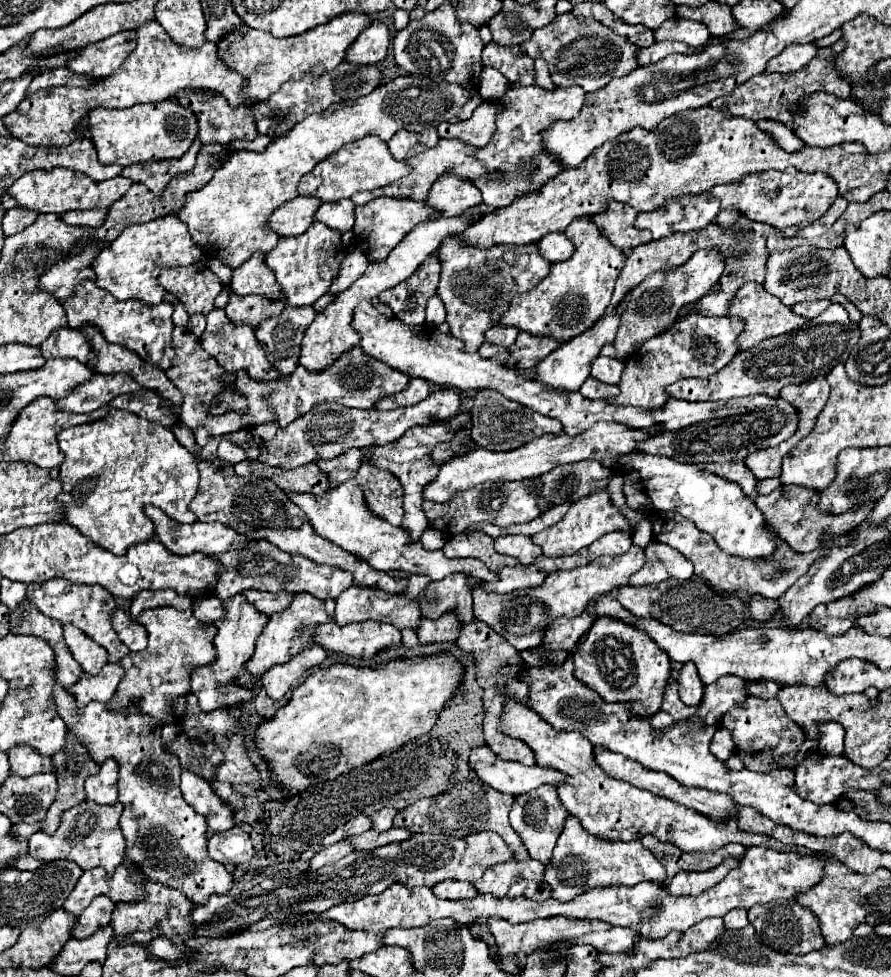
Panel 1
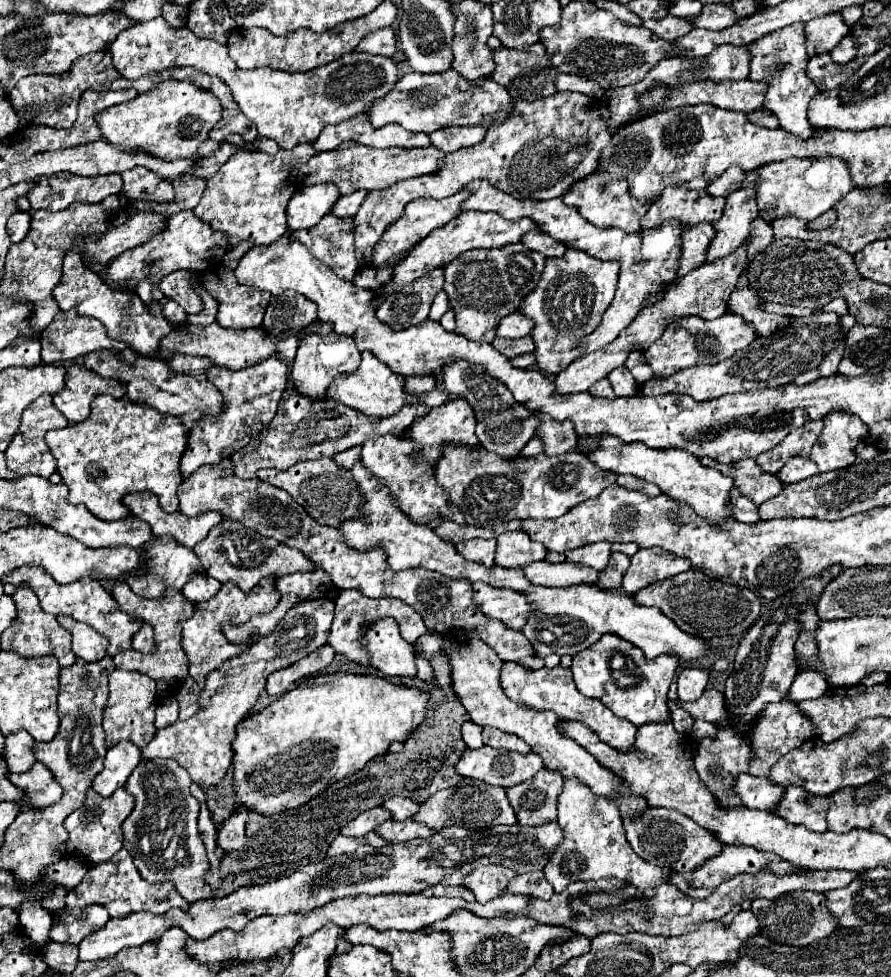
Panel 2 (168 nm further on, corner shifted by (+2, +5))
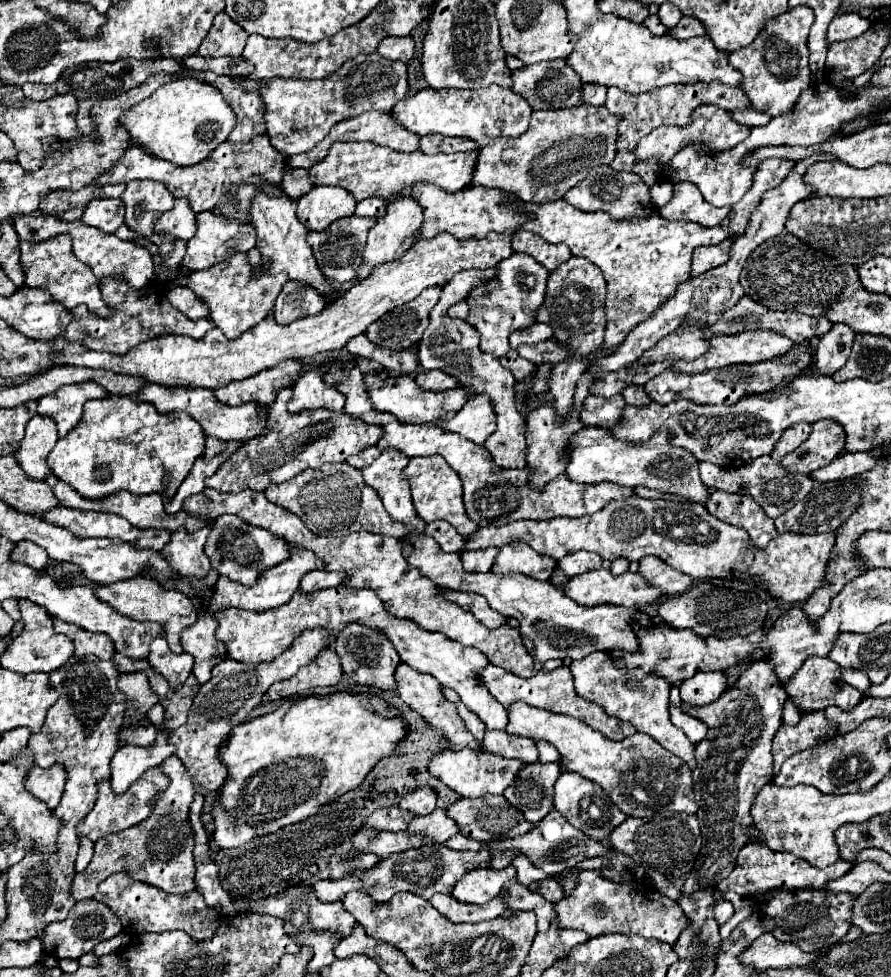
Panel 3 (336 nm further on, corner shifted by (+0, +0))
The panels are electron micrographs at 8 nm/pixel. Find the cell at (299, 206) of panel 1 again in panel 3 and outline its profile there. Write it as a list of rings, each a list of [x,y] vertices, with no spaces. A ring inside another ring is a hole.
[[[314,186],[298,200],[298,218],[308,230],[324,232],[334,220],[354,214],[356,200],[344,188]]]

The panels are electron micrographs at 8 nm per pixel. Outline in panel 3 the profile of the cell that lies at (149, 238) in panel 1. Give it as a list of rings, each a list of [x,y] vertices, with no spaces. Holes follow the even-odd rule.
[[[200,212],[198,214],[198,232],[194,238],[188,240],[188,250],[182,260],[182,266],[190,268],[190,270],[204,270],[218,262],[228,260],[230,256],[234,256],[238,252],[248,252],[254,246],[256,246],[256,232],[254,232],[252,224],[240,222],[240,220],[230,220],[230,218],[218,216],[214,212]]]

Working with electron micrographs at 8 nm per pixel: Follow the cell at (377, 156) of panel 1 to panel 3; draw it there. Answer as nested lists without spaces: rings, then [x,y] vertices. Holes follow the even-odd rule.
[[[334,142],[328,156],[310,168],[312,184],[330,184],[346,188],[354,194],[356,200],[364,198],[388,198],[394,192],[410,186],[414,182],[430,182],[448,192],[458,192],[470,186],[474,164],[478,162],[478,148],[470,152],[456,152],[456,154],[422,154],[422,152],[396,152],[386,146],[378,146],[372,142]]]

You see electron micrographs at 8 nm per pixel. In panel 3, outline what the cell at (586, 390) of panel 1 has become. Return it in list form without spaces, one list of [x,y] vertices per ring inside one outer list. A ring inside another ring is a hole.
[[[590,394],[584,400],[584,408],[580,412],[580,420],[584,426],[600,426],[600,428],[612,428],[622,420],[622,408],[626,406],[624,396],[616,394],[612,398],[594,396]]]

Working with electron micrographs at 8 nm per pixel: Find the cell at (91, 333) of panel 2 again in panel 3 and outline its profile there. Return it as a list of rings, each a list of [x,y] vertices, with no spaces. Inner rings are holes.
[[[106,276],[100,282],[102,298],[107,306],[113,308],[113,313],[106,318],[94,316],[86,306],[74,308],[74,320],[66,328],[66,340],[68,342],[80,342],[90,350],[98,352],[112,352],[112,354],[126,354],[130,348],[154,338],[154,336],[166,336],[166,334],[182,334],[190,338],[202,338],[210,328],[214,328],[214,322],[210,318],[202,320],[190,320],[178,312],[168,300],[166,294],[160,292],[156,286],[148,284],[142,290],[134,290],[126,280],[120,280],[116,276]]]

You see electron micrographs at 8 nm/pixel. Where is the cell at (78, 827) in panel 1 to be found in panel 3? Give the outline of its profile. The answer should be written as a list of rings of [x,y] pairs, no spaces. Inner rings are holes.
[[[152,768],[152,770],[146,770],[146,774],[142,774],[126,792],[122,794],[114,794],[112,788],[110,788],[110,780],[104,780],[104,782],[98,782],[98,800],[96,800],[96,806],[92,808],[92,812],[76,826],[78,830],[78,836],[86,836],[90,838],[92,842],[96,842],[98,838],[102,836],[108,836],[108,834],[116,834],[120,830],[126,830],[130,826],[136,826],[140,824],[140,820],[146,820],[154,808],[154,800],[158,798],[158,794],[162,790],[168,788],[168,776],[160,770],[160,768]]]

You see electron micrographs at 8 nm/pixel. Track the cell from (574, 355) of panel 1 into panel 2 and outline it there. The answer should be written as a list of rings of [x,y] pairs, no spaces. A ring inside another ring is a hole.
[[[476,179],[468,185],[464,185],[464,191],[470,191],[470,197],[462,203],[462,211],[476,209],[476,211],[496,211],[504,215],[504,219],[520,219],[520,217],[530,217],[540,225],[544,233],[554,237],[556,241],[562,241],[566,245],[578,245],[582,251],[586,251],[592,257],[598,259],[616,259],[620,261],[620,279],[616,287],[616,295],[610,303],[610,307],[604,311],[600,325],[592,335],[584,335],[578,339],[580,355],[588,355],[592,351],[598,351],[606,345],[610,345],[638,315],[642,309],[644,299],[658,291],[662,283],[674,281],[676,279],[676,269],[678,269],[678,257],[680,257],[680,233],[682,225],[678,221],[666,221],[664,225],[656,229],[640,229],[636,233],[624,233],[620,229],[598,229],[586,219],[578,215],[574,207],[568,207],[562,203],[562,197],[548,199],[548,201],[532,201],[532,199],[516,199],[500,189],[494,189],[488,181]]]

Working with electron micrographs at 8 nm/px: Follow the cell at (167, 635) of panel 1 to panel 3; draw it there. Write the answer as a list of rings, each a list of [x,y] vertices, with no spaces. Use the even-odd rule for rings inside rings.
[[[132,578],[132,580],[124,580],[124,582],[98,586],[98,588],[94,588],[94,594],[102,602],[110,604],[116,612],[120,612],[120,614],[124,614],[128,618],[142,618],[142,620],[150,620],[150,622],[164,622],[168,646],[176,654],[182,652],[182,646],[180,646],[182,630],[186,626],[194,624],[194,620],[198,618],[188,596],[182,596],[178,590],[164,590],[156,580],[150,580],[150,578]]]

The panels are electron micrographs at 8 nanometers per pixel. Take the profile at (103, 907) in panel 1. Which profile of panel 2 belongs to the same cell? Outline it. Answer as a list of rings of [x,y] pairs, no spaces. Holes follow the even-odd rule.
[[[88,905],[84,909],[64,909],[62,919],[56,921],[50,929],[50,939],[58,943],[78,945],[84,937],[98,931],[110,919],[106,907]]]

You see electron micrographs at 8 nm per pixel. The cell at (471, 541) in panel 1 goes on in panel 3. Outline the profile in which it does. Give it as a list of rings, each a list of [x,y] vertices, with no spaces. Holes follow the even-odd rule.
[[[484,548],[476,552],[462,552],[460,556],[466,572],[490,572],[496,554],[498,554],[496,548]]]

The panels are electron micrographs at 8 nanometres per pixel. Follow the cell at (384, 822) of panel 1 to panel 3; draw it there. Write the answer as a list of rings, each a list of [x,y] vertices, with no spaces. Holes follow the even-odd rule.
[[[418,788],[414,792],[408,792],[402,800],[400,800],[400,808],[410,810],[412,814],[420,816],[420,814],[430,814],[436,808],[436,792],[430,788]]]

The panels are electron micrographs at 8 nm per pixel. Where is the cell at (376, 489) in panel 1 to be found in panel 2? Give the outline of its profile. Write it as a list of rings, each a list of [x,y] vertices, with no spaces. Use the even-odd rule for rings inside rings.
[[[382,435],[376,439],[368,439],[368,443],[362,445],[362,463],[366,469],[370,469],[376,477],[384,479],[388,489],[390,489],[390,497],[392,501],[400,507],[400,511],[404,511],[414,523],[418,525],[428,525],[430,529],[436,529],[444,519],[448,521],[456,521],[456,523],[464,523],[464,517],[460,513],[458,507],[452,507],[448,503],[448,495],[446,491],[436,483],[434,479],[434,467],[426,465],[426,463],[414,463],[412,461],[412,453],[418,451],[420,447],[416,447],[416,443],[412,443],[410,439],[404,437],[394,437],[394,435]]]

